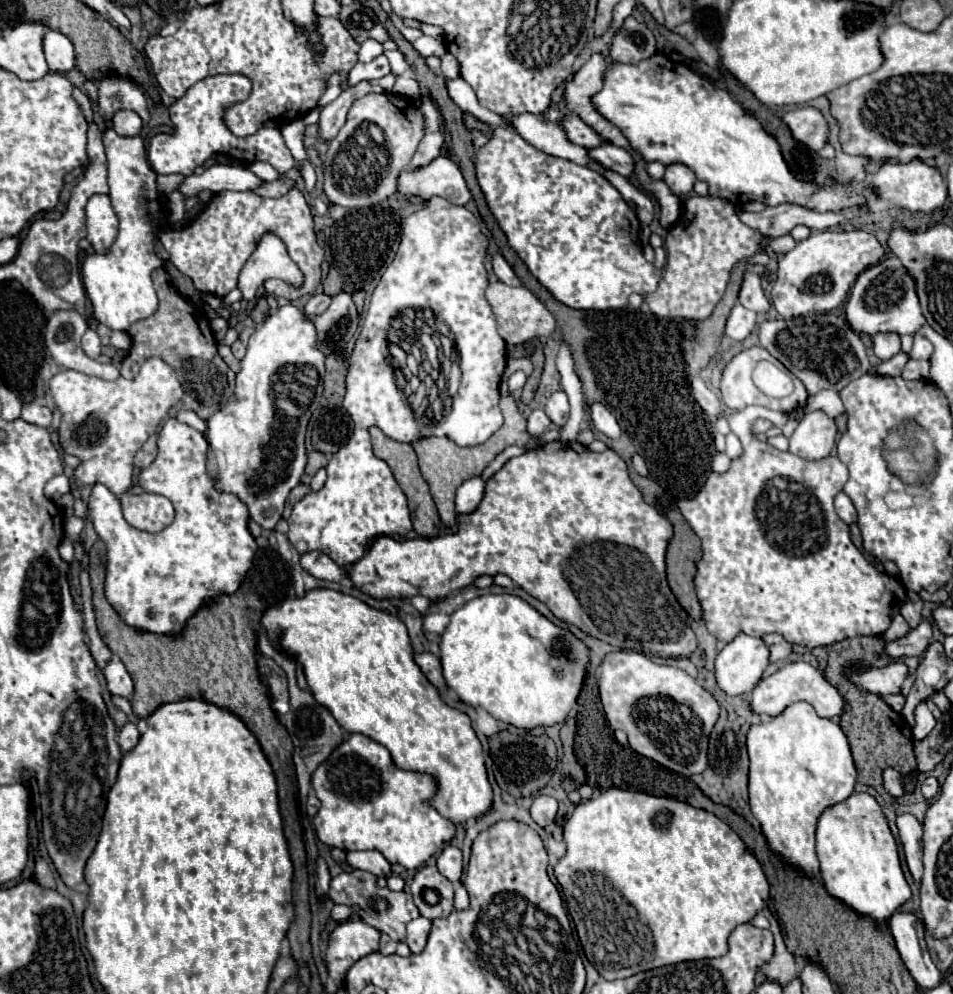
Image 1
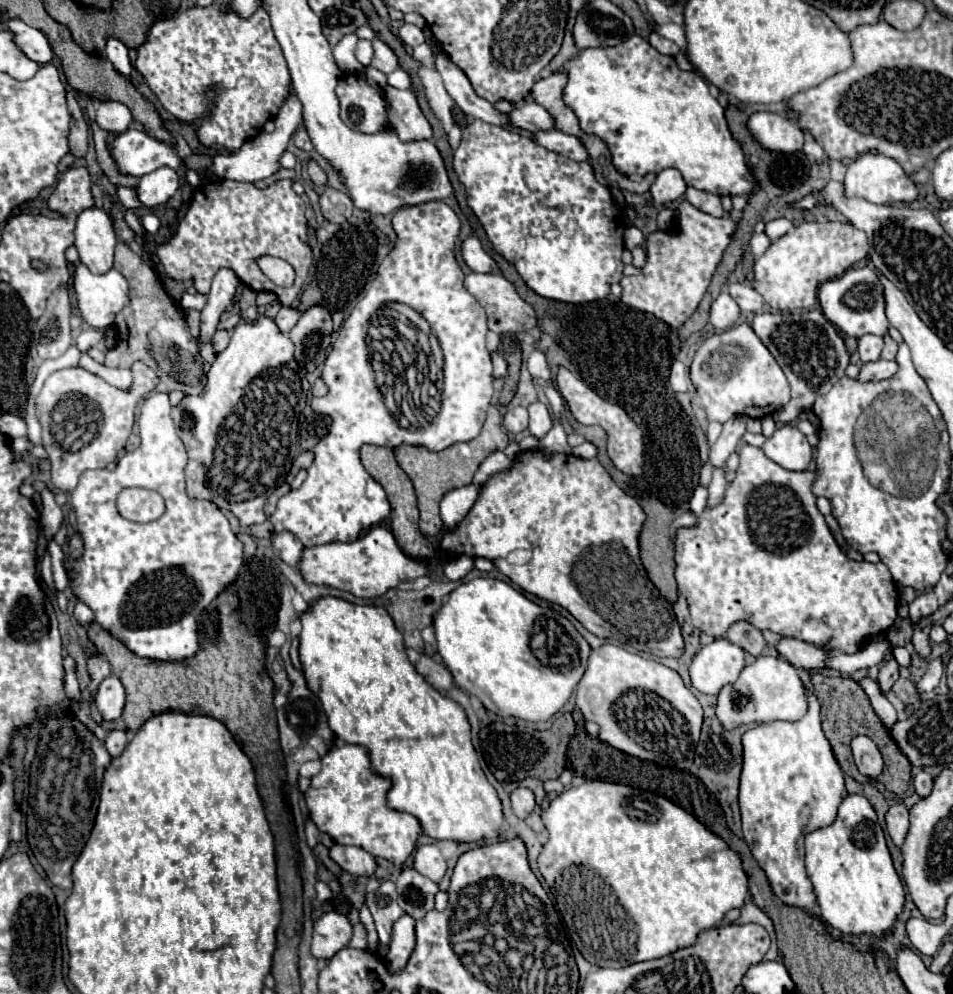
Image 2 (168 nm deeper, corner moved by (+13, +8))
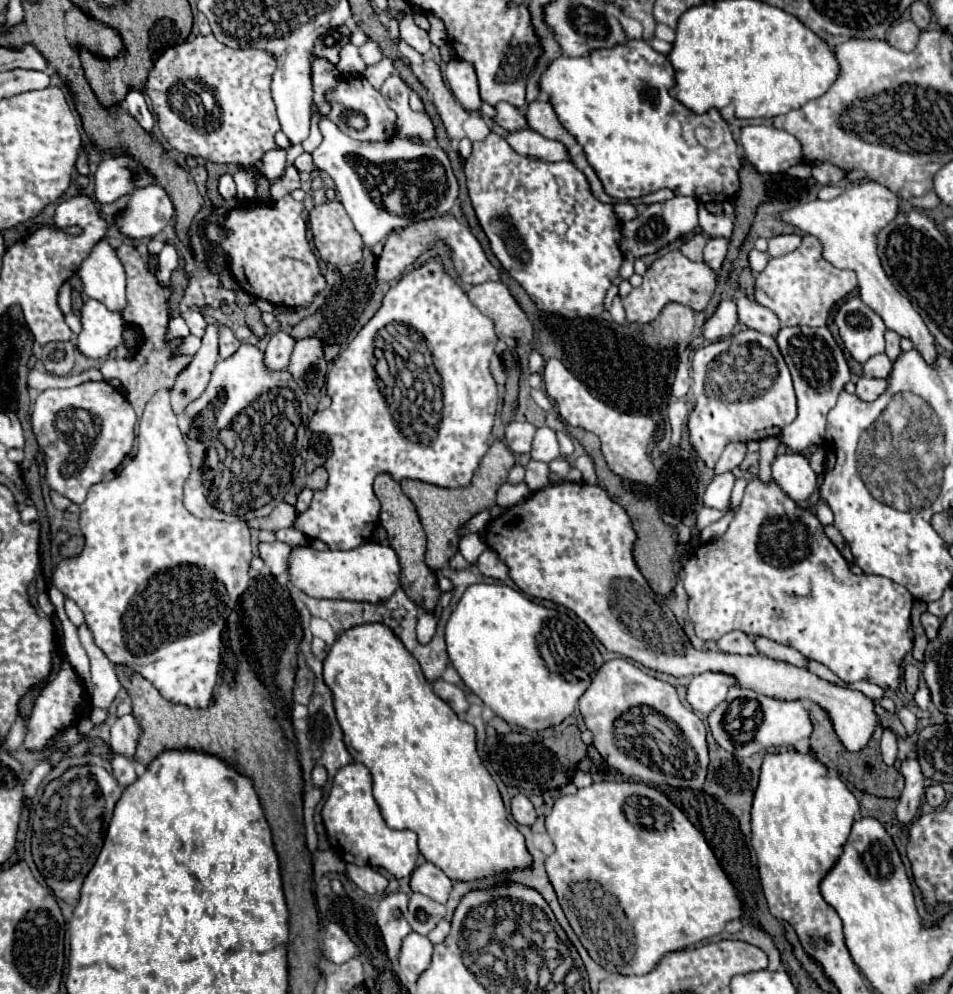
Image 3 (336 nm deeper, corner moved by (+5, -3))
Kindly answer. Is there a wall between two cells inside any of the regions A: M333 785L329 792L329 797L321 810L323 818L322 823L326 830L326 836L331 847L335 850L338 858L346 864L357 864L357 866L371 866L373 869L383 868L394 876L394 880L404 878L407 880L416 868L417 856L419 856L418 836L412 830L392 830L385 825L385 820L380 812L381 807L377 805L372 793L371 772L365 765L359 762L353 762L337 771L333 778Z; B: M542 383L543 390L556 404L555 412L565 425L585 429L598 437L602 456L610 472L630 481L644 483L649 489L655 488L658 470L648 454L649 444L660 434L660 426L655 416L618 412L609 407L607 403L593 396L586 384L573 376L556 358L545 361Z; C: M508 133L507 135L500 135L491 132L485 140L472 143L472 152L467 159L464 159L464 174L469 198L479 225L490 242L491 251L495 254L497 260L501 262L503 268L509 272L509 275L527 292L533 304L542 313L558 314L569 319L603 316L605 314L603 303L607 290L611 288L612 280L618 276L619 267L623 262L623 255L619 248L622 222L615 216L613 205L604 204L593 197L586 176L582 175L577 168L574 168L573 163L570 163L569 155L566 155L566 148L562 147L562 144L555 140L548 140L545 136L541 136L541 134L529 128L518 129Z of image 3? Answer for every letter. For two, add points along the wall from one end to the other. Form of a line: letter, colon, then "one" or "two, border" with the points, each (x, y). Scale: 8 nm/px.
A: one
B: one
C: two, border (504, 135), (504, 139), (518, 153), (528, 157), (545, 161), (568, 160)

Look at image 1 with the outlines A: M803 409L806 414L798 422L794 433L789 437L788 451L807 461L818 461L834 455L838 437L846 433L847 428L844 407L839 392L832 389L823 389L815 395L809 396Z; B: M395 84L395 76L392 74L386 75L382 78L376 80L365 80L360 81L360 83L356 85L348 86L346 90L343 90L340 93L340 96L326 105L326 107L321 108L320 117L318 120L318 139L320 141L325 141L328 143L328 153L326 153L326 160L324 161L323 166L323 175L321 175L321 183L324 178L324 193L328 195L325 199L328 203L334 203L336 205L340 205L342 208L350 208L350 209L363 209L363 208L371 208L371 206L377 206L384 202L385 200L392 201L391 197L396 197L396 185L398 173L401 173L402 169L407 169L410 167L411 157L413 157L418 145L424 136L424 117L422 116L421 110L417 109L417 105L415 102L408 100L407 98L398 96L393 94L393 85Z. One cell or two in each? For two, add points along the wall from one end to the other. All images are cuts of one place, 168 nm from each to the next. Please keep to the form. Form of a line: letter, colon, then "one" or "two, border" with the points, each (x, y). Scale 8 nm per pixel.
A: two, border (806, 414), (813, 410), (822, 410), (833, 419), (839, 434)
B: two, border (391, 93), (368, 92), (360, 96), (349, 107), (343, 124), (328, 143)

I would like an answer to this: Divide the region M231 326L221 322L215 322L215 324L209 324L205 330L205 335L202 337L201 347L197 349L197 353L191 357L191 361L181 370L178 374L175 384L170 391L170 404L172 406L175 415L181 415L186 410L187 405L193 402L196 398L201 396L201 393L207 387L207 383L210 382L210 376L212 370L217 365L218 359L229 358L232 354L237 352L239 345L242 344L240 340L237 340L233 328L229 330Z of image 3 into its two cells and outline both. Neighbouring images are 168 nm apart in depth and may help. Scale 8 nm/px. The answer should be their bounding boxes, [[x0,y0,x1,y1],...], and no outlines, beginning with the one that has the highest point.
[[214,322,242,359],[170,324,219,415]]

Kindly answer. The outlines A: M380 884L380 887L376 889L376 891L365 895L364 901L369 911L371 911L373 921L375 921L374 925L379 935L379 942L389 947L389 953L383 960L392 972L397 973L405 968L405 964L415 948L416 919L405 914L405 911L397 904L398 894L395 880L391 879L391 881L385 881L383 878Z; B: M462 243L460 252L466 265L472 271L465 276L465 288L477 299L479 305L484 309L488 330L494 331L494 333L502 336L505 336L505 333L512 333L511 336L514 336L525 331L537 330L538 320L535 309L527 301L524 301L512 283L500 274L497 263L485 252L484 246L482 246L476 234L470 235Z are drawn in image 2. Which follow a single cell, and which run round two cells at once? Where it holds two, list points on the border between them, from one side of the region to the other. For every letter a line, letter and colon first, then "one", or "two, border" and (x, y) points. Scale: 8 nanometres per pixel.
A: two, border (404, 914), (392, 925), (388, 945)
B: two, border (472, 272), (486, 273), (499, 274)

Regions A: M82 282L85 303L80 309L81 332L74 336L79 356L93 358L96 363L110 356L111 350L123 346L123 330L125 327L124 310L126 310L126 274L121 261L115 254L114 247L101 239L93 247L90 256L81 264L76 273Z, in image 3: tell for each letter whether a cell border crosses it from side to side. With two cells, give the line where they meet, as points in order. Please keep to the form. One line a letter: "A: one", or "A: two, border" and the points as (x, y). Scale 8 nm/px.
A: two, border (85, 299), (96, 299), (108, 309), (117, 311), (122, 315)

